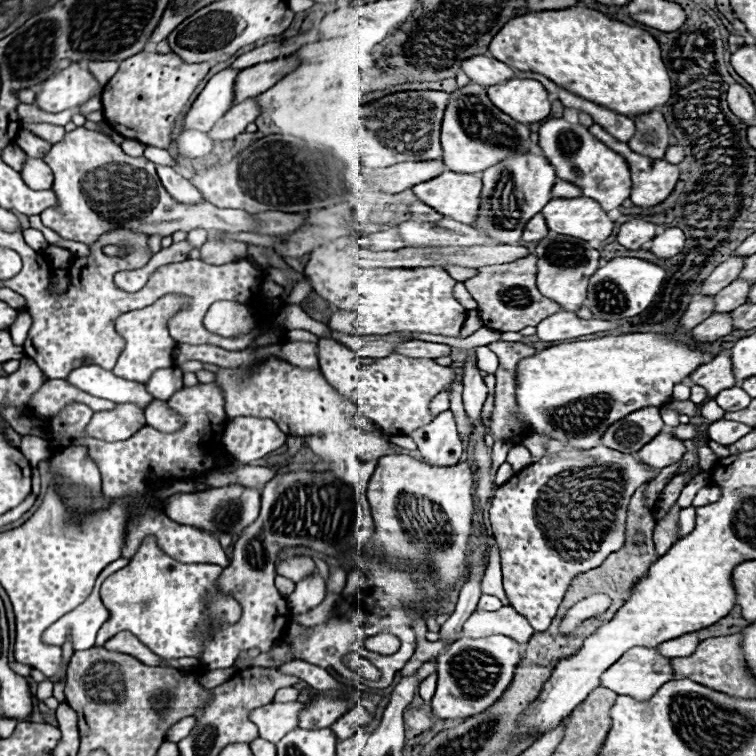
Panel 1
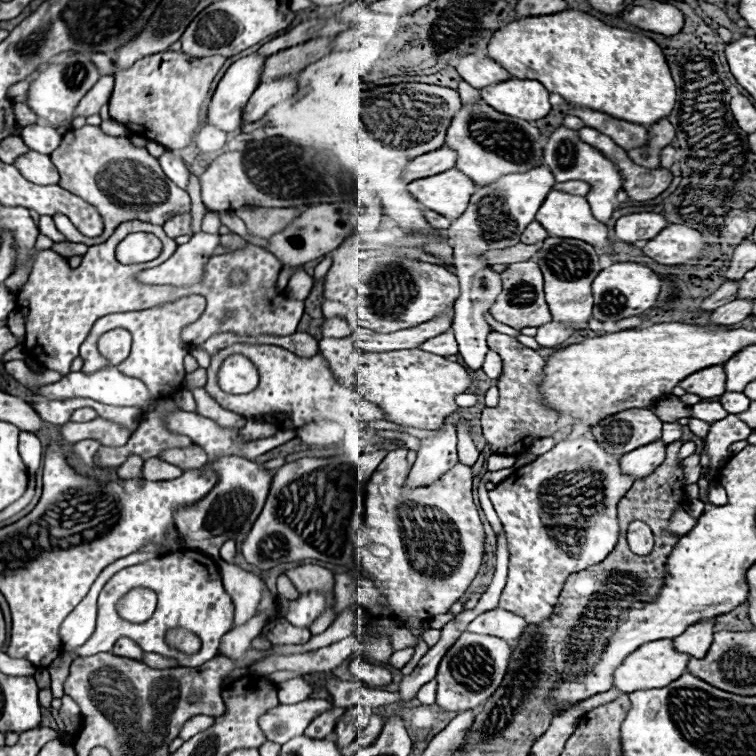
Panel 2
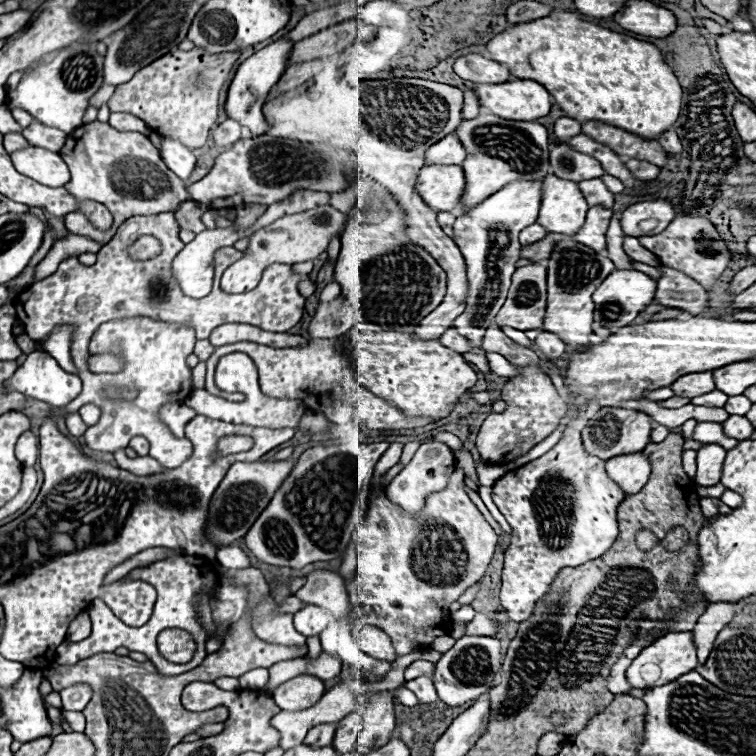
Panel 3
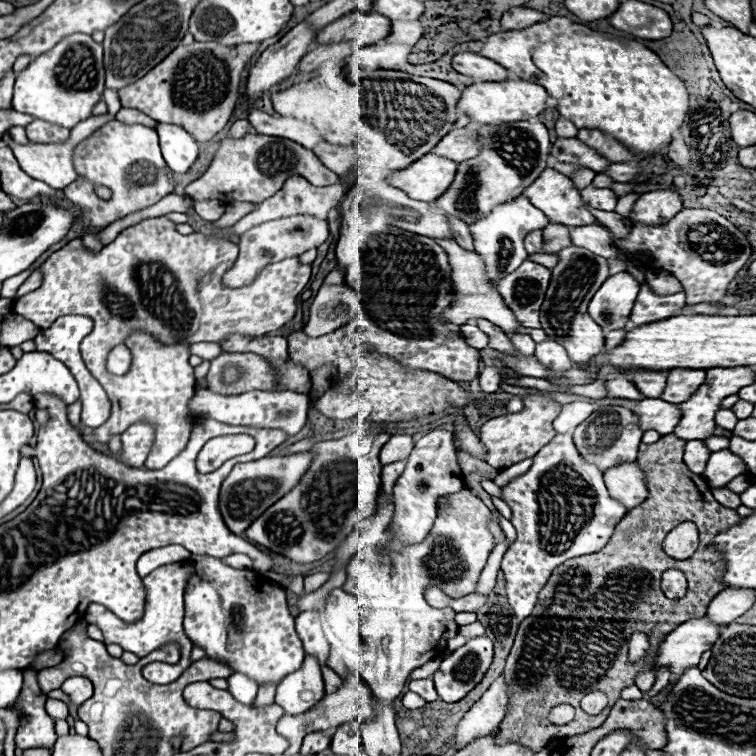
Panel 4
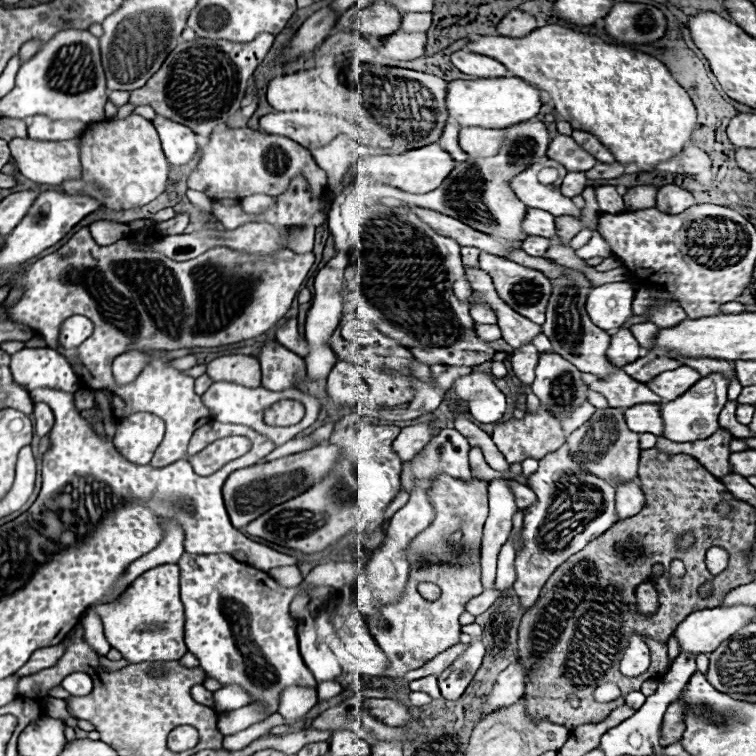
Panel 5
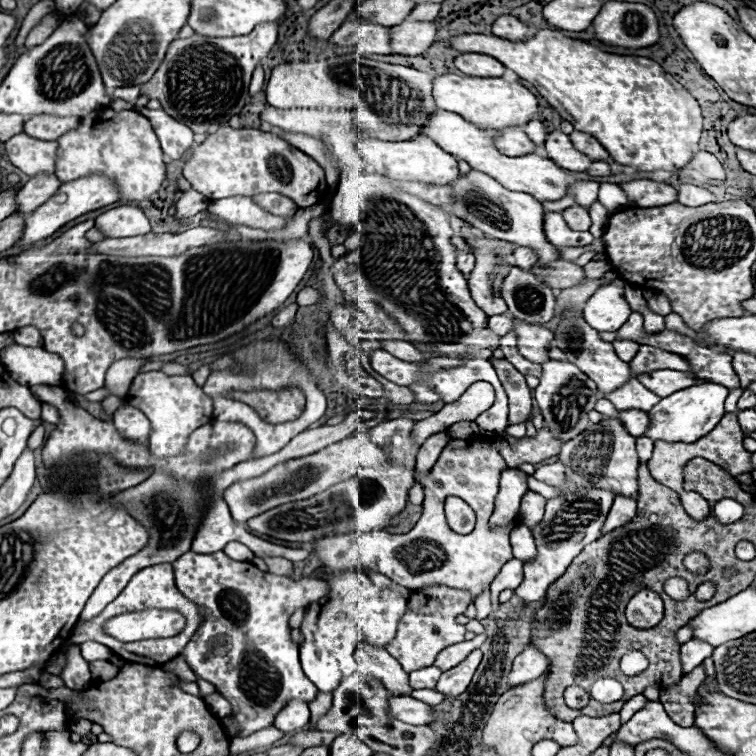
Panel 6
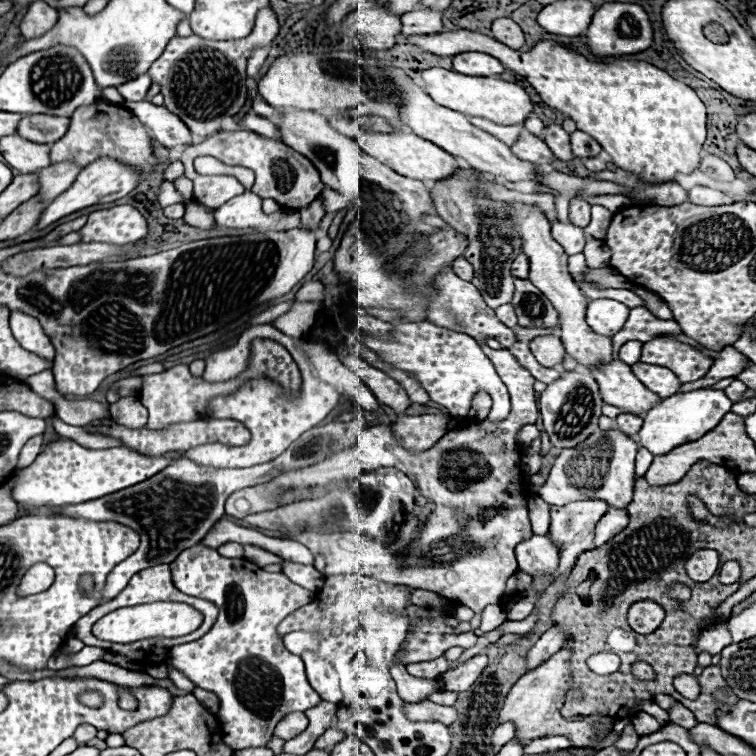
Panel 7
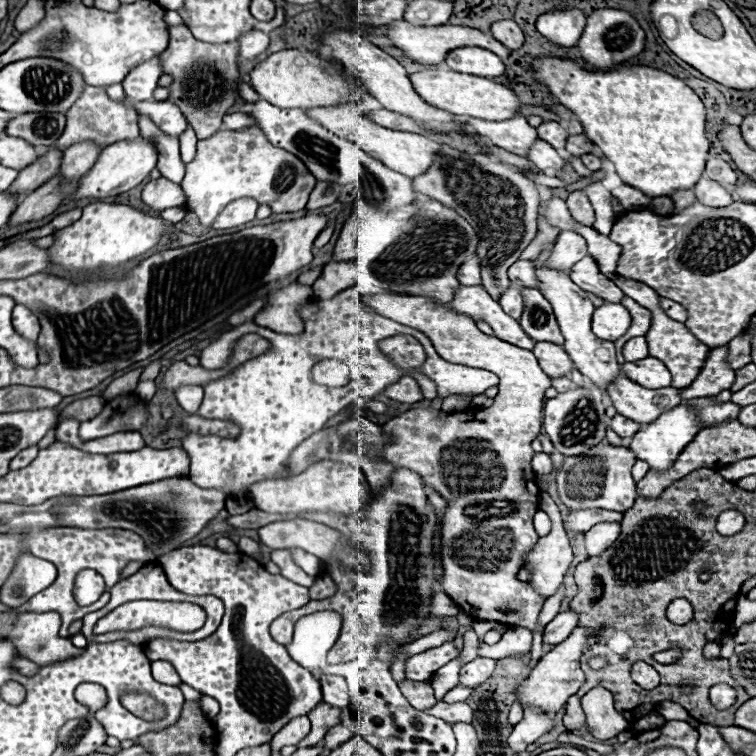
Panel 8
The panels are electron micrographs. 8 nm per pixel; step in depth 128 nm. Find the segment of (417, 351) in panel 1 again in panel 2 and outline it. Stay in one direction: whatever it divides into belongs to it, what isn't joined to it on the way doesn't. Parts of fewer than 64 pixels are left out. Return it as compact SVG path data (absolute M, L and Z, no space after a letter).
M448 330L432 340L426 340L424 344L418 346L420 350L424 352L432 352L432 354L440 354L440 356L452 356L452 354L458 354L458 344L454 340L454 334Z

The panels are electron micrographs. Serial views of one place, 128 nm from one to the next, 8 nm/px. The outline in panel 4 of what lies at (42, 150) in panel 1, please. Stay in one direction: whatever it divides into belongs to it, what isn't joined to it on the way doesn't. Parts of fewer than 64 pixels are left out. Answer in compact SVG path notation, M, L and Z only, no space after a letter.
M34 120L32 124L26 126L26 134L28 134L28 140L34 144L60 144L68 140L70 130L60 128L56 124L48 124L44 120Z

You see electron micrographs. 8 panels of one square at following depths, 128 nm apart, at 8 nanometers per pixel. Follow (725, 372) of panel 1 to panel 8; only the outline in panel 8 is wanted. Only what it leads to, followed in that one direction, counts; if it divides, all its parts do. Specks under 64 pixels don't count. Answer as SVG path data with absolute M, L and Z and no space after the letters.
M644 358L644 360L636 360L636 362L626 362L622 366L622 372L630 380L634 380L640 386L650 388L650 390L672 386L672 376L670 376L668 368L656 358Z

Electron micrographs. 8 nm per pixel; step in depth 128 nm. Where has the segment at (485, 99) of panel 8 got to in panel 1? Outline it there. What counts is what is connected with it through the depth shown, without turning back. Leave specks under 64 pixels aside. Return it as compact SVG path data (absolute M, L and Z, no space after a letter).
M512 78L502 84L490 86L486 92L496 108L518 122L534 124L550 114L548 92L538 80Z

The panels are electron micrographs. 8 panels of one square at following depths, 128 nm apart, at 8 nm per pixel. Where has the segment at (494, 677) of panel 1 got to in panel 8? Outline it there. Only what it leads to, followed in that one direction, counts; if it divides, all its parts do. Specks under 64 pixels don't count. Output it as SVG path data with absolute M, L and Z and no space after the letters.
M478 656L476 660L472 660L460 668L460 684L468 686L468 688L480 686L486 678L492 676L494 666L496 666L496 660Z

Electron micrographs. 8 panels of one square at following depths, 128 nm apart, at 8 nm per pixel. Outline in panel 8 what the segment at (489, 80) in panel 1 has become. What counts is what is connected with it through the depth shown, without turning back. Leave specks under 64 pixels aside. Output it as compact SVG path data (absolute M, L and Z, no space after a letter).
M456 48L448 52L446 66L450 70L472 74L472 76L484 76L484 78L496 78L504 74L502 60L484 48Z

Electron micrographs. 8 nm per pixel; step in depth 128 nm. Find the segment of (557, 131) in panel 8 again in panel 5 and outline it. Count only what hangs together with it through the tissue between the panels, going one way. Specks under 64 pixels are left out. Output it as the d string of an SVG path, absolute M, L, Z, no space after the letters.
M558 134L550 146L548 146L548 158L556 160L558 164L564 164L570 172L586 172L596 164L594 156L588 156L570 136Z

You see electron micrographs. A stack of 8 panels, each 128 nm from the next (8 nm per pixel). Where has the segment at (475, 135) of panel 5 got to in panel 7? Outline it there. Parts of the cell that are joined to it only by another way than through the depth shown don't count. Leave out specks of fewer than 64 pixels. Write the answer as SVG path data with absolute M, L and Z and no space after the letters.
M526 130L520 132L516 144L512 144L510 150L516 158L532 162L532 164L540 164L540 166L548 166L554 160L554 156L552 156L550 148L544 144L544 140L540 140L538 136L534 136Z

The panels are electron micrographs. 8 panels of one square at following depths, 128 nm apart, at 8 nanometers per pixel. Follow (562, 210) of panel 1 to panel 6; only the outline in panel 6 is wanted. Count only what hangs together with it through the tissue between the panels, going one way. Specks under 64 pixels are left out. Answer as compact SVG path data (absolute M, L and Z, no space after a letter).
M436 110L428 122L428 126L424 126L424 134L428 138L432 138L436 144L440 144L440 148L444 148L446 152L454 154L456 158L466 160L472 168L492 176L494 180L498 180L504 188L508 190L516 190L516 192L528 192L534 200L542 202L556 202L566 194L566 188L570 182L574 182L574 174L568 170L562 170L556 162L536 156L536 154L528 154L528 156L504 156L500 154L494 144L492 138L476 128L474 124L468 124L462 116L454 114L454 112L446 112L446 110Z

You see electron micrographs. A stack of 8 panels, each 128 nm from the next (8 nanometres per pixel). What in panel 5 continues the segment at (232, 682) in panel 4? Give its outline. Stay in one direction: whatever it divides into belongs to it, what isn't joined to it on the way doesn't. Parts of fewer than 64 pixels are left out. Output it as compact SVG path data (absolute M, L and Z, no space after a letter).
M230 686L230 688L216 690L214 700L216 700L216 710L222 714L222 712L230 712L230 710L248 706L252 702L252 696L248 696L248 692L242 692L242 688Z

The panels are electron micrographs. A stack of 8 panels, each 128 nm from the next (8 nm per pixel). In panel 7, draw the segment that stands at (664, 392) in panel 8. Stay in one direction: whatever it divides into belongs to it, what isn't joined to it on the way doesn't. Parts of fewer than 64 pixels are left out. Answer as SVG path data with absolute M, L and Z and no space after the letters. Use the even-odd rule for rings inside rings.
M726 346L722 352L720 352L720 358L712 364L712 368L708 370L708 374L704 378L700 378L698 382L688 382L688 384L682 384L680 386L680 392L690 392L690 390L698 390L698 388L708 388L712 384L716 384L716 380L722 380L722 378L728 378L728 376L738 376L742 372L742 366L744 366L744 356L736 350L736 348L730 348ZM612 358L608 364L600 364L600 368L594 368L590 372L600 384L602 400L606 404L618 406L622 412L640 416L662 400L644 388L644 384L632 374L632 368L622 360Z

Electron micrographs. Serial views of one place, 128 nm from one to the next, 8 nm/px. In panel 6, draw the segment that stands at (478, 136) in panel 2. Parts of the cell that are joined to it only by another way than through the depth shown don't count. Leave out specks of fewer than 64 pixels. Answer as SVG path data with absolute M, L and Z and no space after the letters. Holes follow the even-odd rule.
M530 120L526 126L524 126L524 132L528 134L528 138L536 144L536 146L542 146L544 140L546 140L546 130L542 126L540 120ZM470 170L468 174L460 174L456 182L450 182L452 186L452 196L454 202L448 206L442 206L450 216L456 216L474 228L482 230L488 236L496 236L498 240L514 242L518 246L530 246L538 252L538 262L548 264L552 260L558 260L560 254L558 250L546 240L544 230L542 230L542 218L544 218L544 208L542 204L534 202L532 196L524 192L510 192L502 188L494 178L490 178L484 172Z

